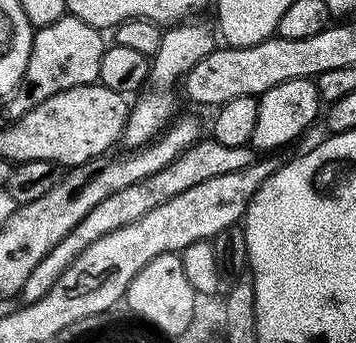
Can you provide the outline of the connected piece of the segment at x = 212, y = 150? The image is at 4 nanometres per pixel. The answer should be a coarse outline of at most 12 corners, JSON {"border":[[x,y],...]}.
{"border":[[200,138],[165,170],[97,202],[25,278],[37,302],[97,238],[209,178],[245,170],[248,146]]}

